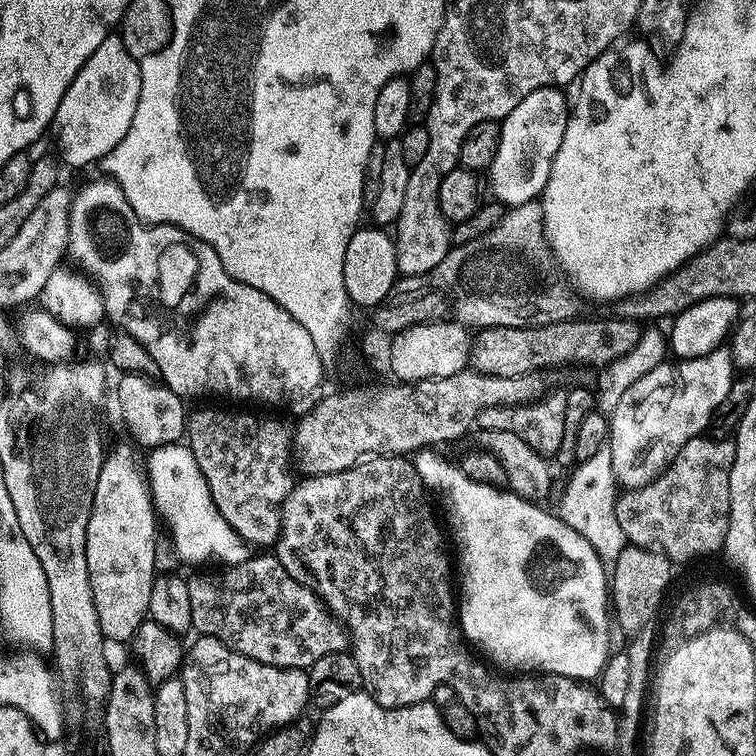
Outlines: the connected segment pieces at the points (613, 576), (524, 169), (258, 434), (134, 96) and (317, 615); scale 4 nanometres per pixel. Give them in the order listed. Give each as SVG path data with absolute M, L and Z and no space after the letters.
M648 547L638 550L624 548L618 554L618 566L610 566L610 608L614 613L614 624L627 634L638 633L647 623L657 619L656 611L664 600L664 591L672 580L673 561L657 550L648 554Z
M556 86L534 90L499 121L498 150L486 174L491 197L506 208L537 199L549 181L552 159L558 154L558 146L562 146L570 115L570 100L560 92L563 91Z
M200 408L197 412L189 411L186 416L186 443L188 449L194 454L198 464L198 470L202 472L202 478L205 479L206 486L214 500L214 506L218 508L222 518L230 524L234 531L244 539L245 544L255 546L255 544L275 545L280 538L280 507L284 505L284 500L292 493L294 479L292 480L292 466L294 470L294 432L289 429L280 420L275 420L275 415L264 414L268 416L255 416L252 412L227 412L224 408Z
M119 35L106 37L83 64L55 111L52 135L61 158L74 168L101 161L133 124L140 93L139 61L129 55Z
M268 552L262 556L250 556L241 563L229 565L212 574L190 576L187 590L190 595L191 629L201 636L216 637L227 648L282 669L309 669L326 654L345 651L350 644L347 629L308 587L303 587L277 557Z

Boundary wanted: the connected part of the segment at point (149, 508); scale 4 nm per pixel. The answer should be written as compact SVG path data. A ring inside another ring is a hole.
M131 443L128 444L107 449L104 465L98 474L98 486L94 490L90 522L86 526L86 570L90 570L90 590L94 590L94 610L98 610L98 626L108 642L131 641L140 623L148 616L150 590L158 575L154 566L158 513L152 503L152 489L148 486L145 465L141 457L140 460L136 457L137 449Z

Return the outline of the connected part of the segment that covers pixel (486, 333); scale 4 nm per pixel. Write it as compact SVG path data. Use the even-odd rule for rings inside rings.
M577 318L554 322L550 326L519 328L498 326L479 331L472 343L471 367L477 372L498 378L518 378L545 374L551 368L595 368L601 370L618 362L638 346L642 331L635 320L584 320Z

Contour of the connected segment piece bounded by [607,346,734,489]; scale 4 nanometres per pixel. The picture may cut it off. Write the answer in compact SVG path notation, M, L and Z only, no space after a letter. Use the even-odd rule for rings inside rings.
M721 346L710 354L693 360L662 363L634 382L626 394L619 399L618 406L615 406L611 412L608 422L607 446L613 458L617 485L625 489L641 488L652 480L658 479L668 469L670 462L674 462L678 450L682 450L686 442L709 431L712 416L722 406L722 398L730 394L733 379L734 365L731 351Z

